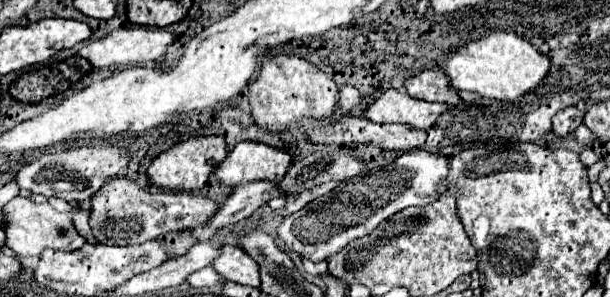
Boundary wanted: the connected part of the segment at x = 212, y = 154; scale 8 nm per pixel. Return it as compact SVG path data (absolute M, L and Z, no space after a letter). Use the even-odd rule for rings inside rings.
M209 135L209 137L193 137L183 143L177 143L175 147L163 151L153 159L153 163L147 169L149 185L161 187L167 191L199 191L205 187L209 175L215 171L215 167L227 157L227 145L223 137Z

